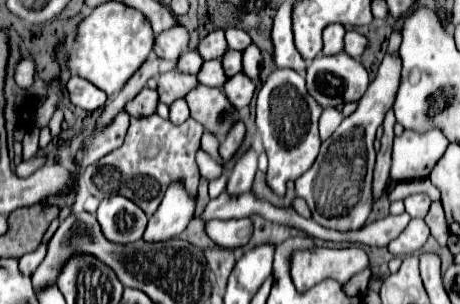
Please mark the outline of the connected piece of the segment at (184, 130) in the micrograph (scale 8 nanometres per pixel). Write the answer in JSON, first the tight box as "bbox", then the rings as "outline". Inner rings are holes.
{"bbox":[81,115,205,217],"outline":[[[159,115],[143,117],[143,119],[131,119],[131,125],[129,125],[129,131],[127,131],[127,137],[125,137],[125,143],[121,145],[121,149],[105,155],[101,161],[89,165],[81,175],[81,185],[97,199],[107,199],[109,195],[123,195],[123,197],[131,199],[135,205],[139,205],[147,213],[147,217],[151,217],[157,211],[157,207],[161,205],[163,193],[167,191],[167,187],[171,183],[181,183],[189,191],[189,197],[195,199],[199,179],[201,179],[199,167],[195,163],[195,153],[201,147],[203,131],[205,131],[203,125],[199,125],[193,119],[185,121],[183,125],[173,125],[171,121],[161,119]]]}

